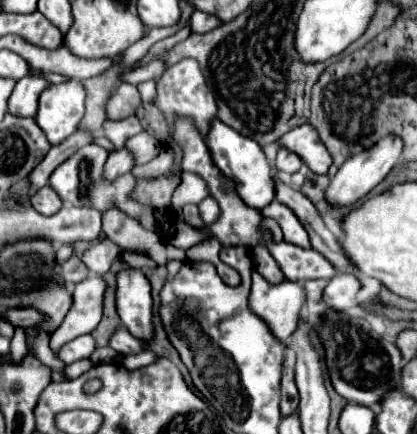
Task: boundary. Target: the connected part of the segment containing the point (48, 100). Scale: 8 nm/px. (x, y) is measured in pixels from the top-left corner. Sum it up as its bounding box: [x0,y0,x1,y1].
[36,79,84,145]

